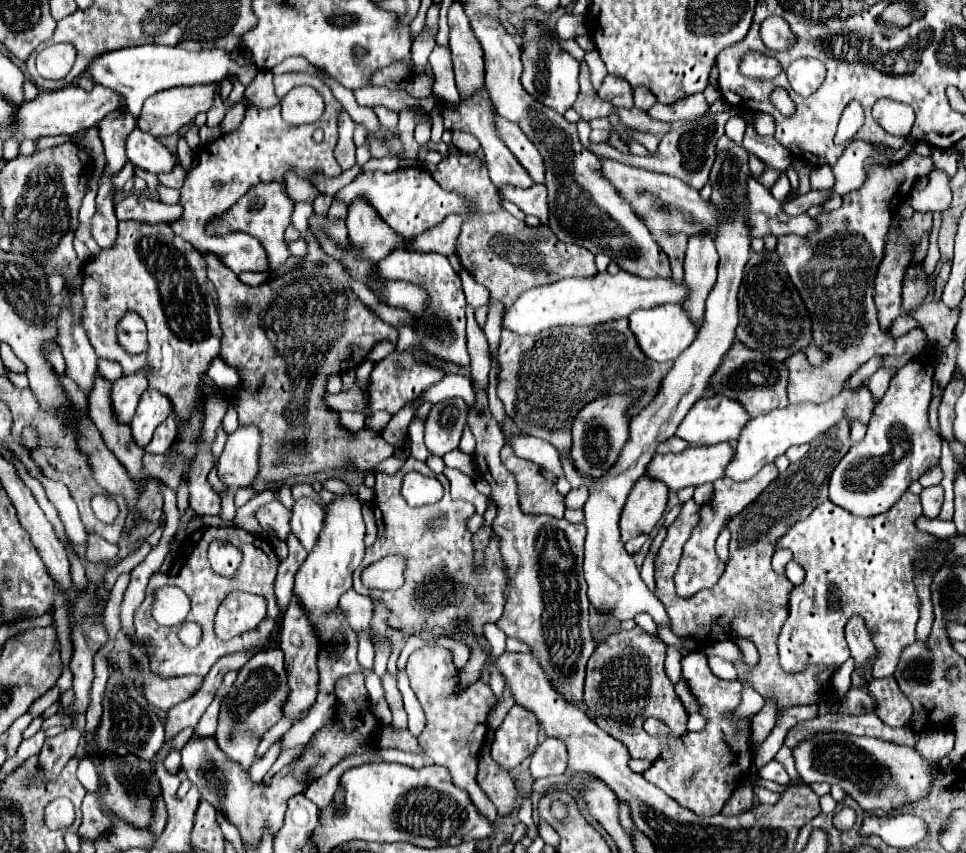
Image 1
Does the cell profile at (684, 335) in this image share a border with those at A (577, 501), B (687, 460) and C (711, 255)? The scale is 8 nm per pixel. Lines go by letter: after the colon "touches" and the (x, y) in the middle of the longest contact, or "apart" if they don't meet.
A: apart
B: apart
C: touches (689, 313)

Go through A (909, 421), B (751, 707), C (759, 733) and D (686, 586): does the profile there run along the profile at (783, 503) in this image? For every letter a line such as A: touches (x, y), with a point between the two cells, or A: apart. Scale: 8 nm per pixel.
A: touches (834, 469)
B: touches (753, 687)
C: touches (773, 699)
D: touches (680, 561)

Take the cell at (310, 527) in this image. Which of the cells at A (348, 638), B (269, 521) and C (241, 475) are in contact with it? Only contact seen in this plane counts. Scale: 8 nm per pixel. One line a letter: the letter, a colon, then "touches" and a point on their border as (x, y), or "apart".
A: touches (320, 530)
B: touches (289, 521)
C: apart

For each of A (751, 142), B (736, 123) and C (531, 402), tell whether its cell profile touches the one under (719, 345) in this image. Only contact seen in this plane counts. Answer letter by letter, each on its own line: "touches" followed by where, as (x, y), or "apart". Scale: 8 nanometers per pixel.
A: touches (745, 148)
B: touches (733, 140)
C: touches (656, 393)

